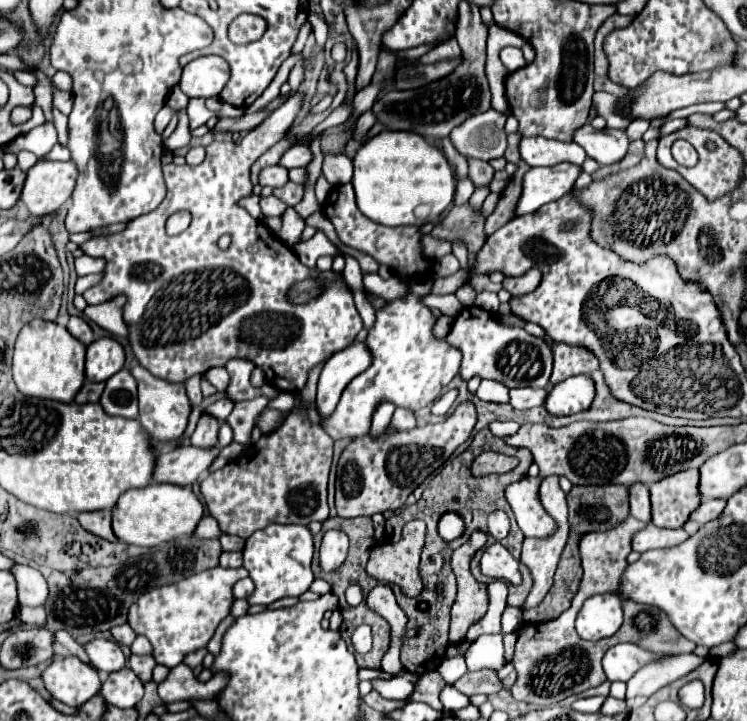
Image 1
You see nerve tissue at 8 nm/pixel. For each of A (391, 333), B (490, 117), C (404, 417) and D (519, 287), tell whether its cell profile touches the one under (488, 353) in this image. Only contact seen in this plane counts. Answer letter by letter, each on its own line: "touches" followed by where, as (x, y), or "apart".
A: touches (458, 349)
B: apart
C: apart
D: apart

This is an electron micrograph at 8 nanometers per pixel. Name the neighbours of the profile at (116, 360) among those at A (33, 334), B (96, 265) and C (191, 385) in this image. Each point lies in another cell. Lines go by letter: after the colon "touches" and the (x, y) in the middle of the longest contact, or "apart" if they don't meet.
A: touches (84, 364)
B: apart
C: apart

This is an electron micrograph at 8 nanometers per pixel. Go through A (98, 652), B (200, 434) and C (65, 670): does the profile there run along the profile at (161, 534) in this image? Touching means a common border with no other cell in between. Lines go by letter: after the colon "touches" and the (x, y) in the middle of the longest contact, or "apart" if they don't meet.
A: apart
B: apart
C: apart

